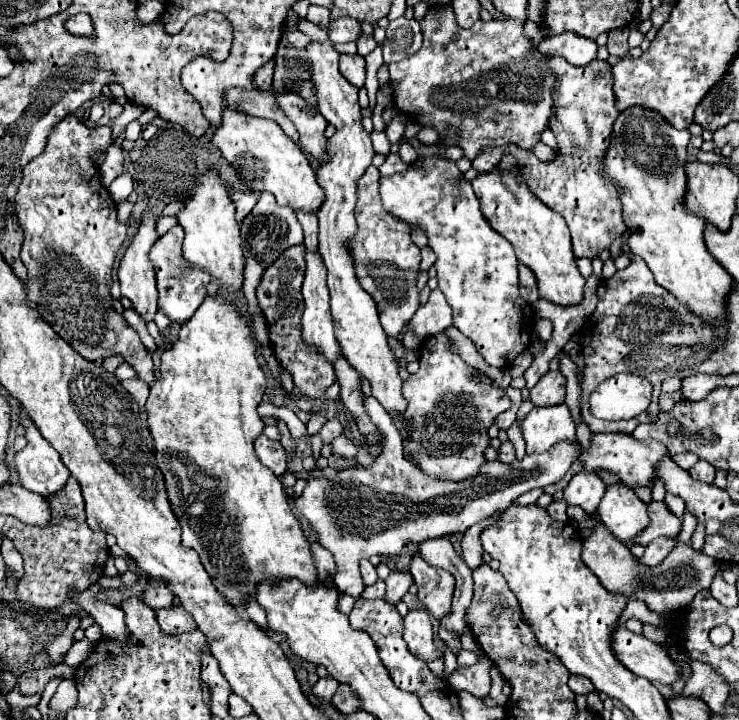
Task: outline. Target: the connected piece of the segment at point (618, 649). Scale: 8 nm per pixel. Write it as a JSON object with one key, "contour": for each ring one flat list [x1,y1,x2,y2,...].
{"contour":[[617,627,611,647,619,661,639,677,651,683,663,683,671,687,681,679,681,667,669,657,669,651,661,643,653,643,643,635,635,635,625,627]]}

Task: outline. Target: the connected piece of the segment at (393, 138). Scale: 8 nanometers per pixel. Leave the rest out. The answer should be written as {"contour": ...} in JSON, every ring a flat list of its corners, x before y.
{"contour":[[399,113,399,115,391,121,391,125,385,129,385,131,387,131,387,139,389,139,391,143,399,143,399,141,401,141,405,123,407,123,407,117,405,117,403,113]]}

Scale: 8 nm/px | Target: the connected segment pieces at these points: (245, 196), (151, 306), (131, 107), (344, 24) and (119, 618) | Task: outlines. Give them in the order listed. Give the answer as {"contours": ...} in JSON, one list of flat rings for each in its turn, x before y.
{"contours":[[[235,193,233,195,233,199,235,199,235,203,237,203,237,221,243,221,245,219,245,215,255,207,255,203,257,203,257,199,259,199,259,193,257,195,253,195,253,193]],[[147,211,143,215,143,221,139,225,139,231,137,235,133,237,131,245,127,247,125,251,125,257,121,259,119,263,119,271,117,271,117,277,119,277,119,285,121,285,121,295,125,295,131,303,133,303,133,311,141,315,141,319,145,323,153,321,155,313,157,313,157,287,155,287,155,271,151,267,151,261,147,259,149,255,149,249,153,247,153,243,157,241,157,231,155,231,155,221,157,221,157,215,153,211]],[[128,101,123,106,121,115,113,120,111,143,114,143,118,134,125,129,130,122,136,120,144,112,144,110,144,107,135,105,134,103,131,103,131,101]],[[339,17,339,19,331,21,331,25,329,25,329,39,333,43,357,41,357,37,361,33,363,33,361,23,357,19,351,19,351,17]],[[99,582,94,583,89,589,83,591,83,595,71,595,71,601,79,603,81,609,95,619,95,623,101,627,103,637,115,639,117,643,127,643,129,631,125,625,125,613,119,607,97,601,95,595,101,589]]]}

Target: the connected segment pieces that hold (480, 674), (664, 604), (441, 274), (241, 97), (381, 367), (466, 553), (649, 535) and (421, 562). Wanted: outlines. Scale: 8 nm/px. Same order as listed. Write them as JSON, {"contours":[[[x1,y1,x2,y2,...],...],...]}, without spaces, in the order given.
{"contours":[[[481,655,481,659,465,669,457,669,447,681,455,691,469,691,473,697,485,699,489,695,489,687,491,687,491,679,489,679,489,669,491,669,491,661]],[[603,525,593,527,593,533,583,539,581,561,597,575,597,579,607,591,619,591,625,593,627,597,635,595,655,613,669,613,689,605,699,591,711,587,713,577,719,573,717,559,707,557,703,551,695,551,691,543,681,543,681,541,675,543,673,551,665,557,661,565,651,569,639,567,629,547,619,543]],[[421,157,419,161,411,163,405,173,381,177,379,193,383,207,391,215,405,219,411,227,419,225,421,229,425,229,429,237,429,247,437,255,435,267,439,289,443,291,449,307,453,309,453,327,457,327,465,337,473,341,479,355,491,367,501,369,513,363,513,359,529,347,533,333,533,309,519,295,519,273,517,273,519,261,515,259,511,243,507,243,507,239,503,239,497,231,491,231,491,225,483,221,473,187,457,169,455,161,439,157]],[[229,89,225,93,225,99,231,107,237,107,241,109,243,113,247,115,253,115,253,117,263,117,263,119,271,119,275,121,287,137,291,137,299,147,299,133,295,129,295,125,289,121,289,117,279,109,277,105,277,99,271,95,271,91,257,91,257,89,251,89,251,91,243,91,243,89]],[[311,43,311,47,307,47,307,55,311,59,311,67,313,67,313,83,319,95,319,111,321,115,337,129,335,135,327,141,327,159,319,163,317,167,317,181,321,183,321,187,325,189,325,203,319,209,317,217,319,217,319,253,327,265,327,287,331,293,331,315,333,315,333,325,335,325,335,337,341,345,341,353,343,357,351,363,351,367,355,367,369,383,371,383,371,395,383,405,383,409,389,413,389,417,393,419,397,431,403,437,403,455,407,461,411,461,413,457,409,457,407,453,407,427,409,421,405,419,405,409,407,409,407,399,401,393,401,385,403,379,399,377,399,365,387,345,387,335,379,323,379,315,377,315,377,305,371,299,371,295,359,285,357,275,355,275,355,267,353,267,353,257,351,257,351,245,353,245,353,237,357,233,357,223,355,223,355,203,357,203,357,179,365,173,365,169,371,165,373,159,373,147,371,147,371,139,369,133,363,129,361,125,361,107,357,101,357,89,339,73,339,53,333,49,333,43]],[[497,513,493,519,483,519,483,523,477,523,475,527,469,527,461,539,461,547,463,547,463,561,469,565,469,569,477,569,483,563,483,547,479,541,481,531,491,525,497,523,497,519,501,517,501,513]],[[663,501,649,503,647,507,649,507,647,511,651,515,651,527,647,527,647,531,643,531,643,535,639,535,639,539,635,539,635,543,647,545,647,543,651,543,657,537,673,539,673,537,679,535,683,523,681,523,681,519,677,515,673,515,669,511,669,507]],[[413,553,409,571,419,589,417,597,423,603,423,607,437,621,441,621,445,615,449,615,453,589,455,589,455,579,451,579,451,573,429,565,419,553]]]}

